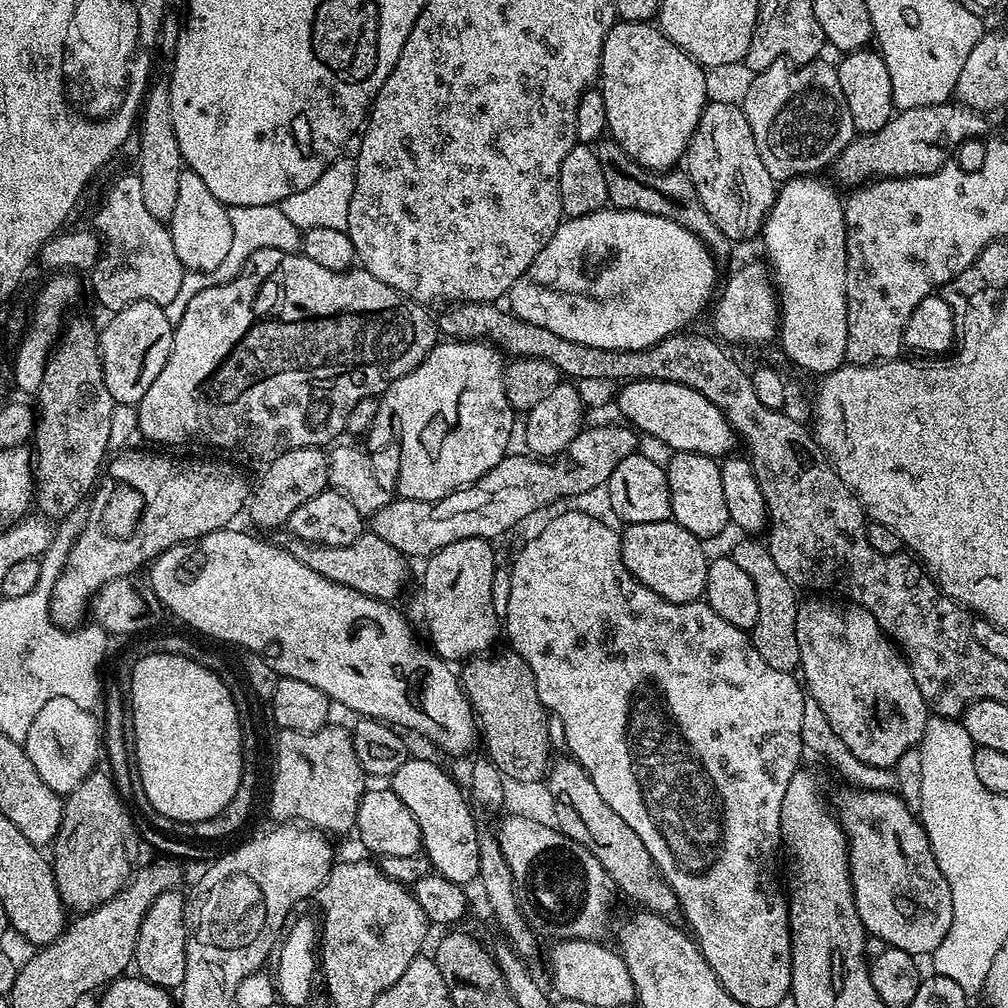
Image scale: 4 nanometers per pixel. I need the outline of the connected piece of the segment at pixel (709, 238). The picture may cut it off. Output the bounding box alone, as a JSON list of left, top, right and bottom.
[595,138,730,258]

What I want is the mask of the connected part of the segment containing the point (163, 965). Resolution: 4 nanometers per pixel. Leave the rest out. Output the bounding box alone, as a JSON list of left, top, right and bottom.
[135,890,188,990]

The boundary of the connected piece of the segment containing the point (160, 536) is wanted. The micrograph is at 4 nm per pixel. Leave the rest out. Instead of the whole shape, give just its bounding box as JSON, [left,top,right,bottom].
[52,451,250,630]

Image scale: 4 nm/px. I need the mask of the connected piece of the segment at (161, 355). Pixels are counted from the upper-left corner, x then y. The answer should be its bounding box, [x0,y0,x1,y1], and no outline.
[99,302,174,406]

